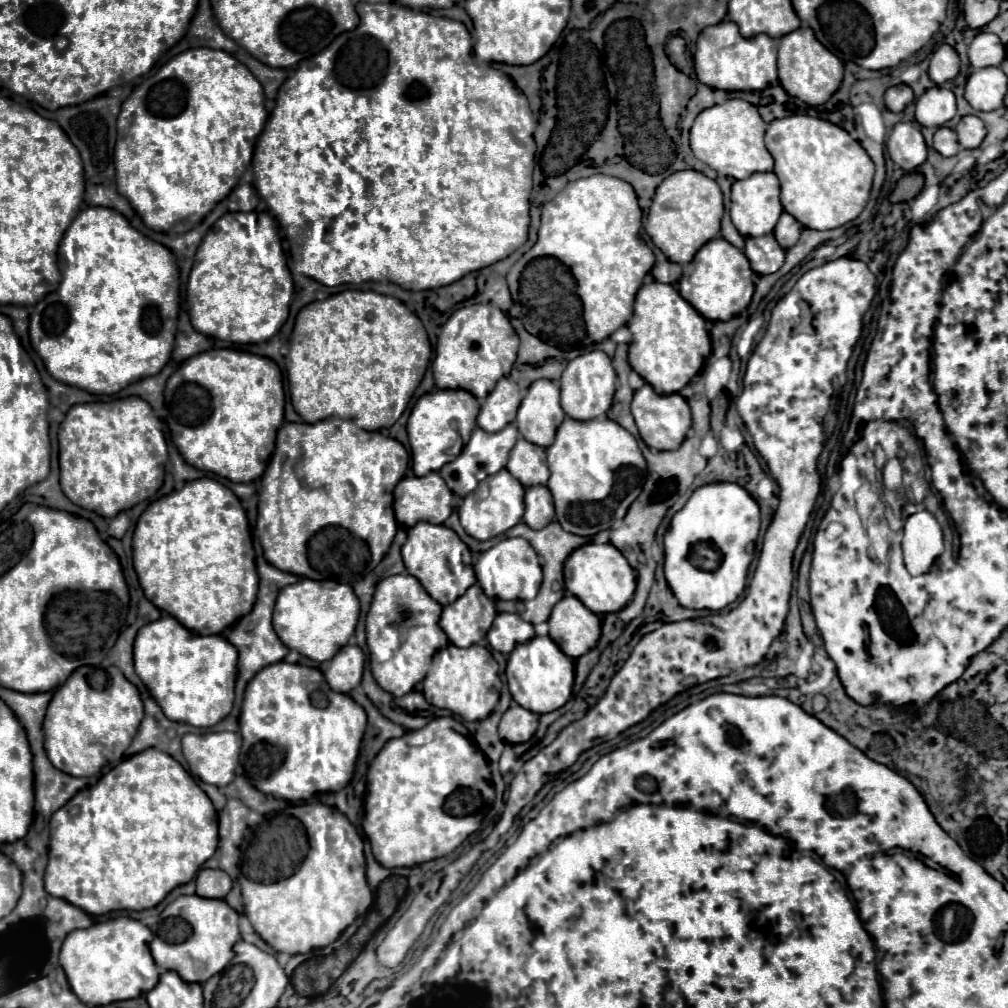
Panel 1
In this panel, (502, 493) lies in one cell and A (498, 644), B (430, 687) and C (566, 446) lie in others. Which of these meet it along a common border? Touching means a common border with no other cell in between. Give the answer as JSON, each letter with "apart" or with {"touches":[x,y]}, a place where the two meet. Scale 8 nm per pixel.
{"A":"apart","B":"apart","C":"apart"}

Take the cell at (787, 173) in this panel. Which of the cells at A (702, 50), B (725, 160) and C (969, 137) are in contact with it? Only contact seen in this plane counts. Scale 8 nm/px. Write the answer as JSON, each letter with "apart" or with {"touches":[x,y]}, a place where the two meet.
{"A":"apart","B":{"touches":[764,142]},"C":"apart"}

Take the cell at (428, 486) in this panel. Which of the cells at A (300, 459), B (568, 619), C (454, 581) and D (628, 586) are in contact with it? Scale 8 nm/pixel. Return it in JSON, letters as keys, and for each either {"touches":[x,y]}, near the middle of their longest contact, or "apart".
{"A":{"touches":[392,500]},"B":"apart","C":{"touches":[425,521]},"D":"apart"}

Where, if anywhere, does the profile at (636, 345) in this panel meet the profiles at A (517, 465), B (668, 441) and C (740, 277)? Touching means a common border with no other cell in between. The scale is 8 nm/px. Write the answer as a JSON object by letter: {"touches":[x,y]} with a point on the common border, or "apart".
{"A":"apart","B":{"touches":[660,393]},"C":{"touches":[692,305]}}

